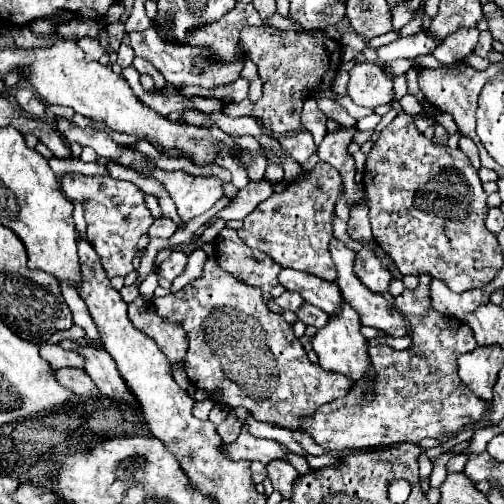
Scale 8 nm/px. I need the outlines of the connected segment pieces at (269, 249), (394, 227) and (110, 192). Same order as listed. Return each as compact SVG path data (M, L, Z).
M318 162L310 172L300 174L292 180L284 192L272 194L260 202L254 212L244 218L244 226L238 236L260 252L266 252L282 268L294 268L314 274L322 280L336 280L336 266L330 258L328 244L332 240L332 220L338 198L342 196L342 178L336 168L326 162Z
M400 112L384 128L380 138L368 152L368 164L362 182L370 206L372 234L378 246L394 260L396 268L402 274L426 274L430 278L438 278L446 282L452 292L484 288L488 282L494 280L494 276L502 268L502 250L496 236L484 226L488 212L486 192L476 168L472 168L462 150L450 150L448 146L438 146L430 142L416 130L412 116Z
M66 174L62 178L62 190L68 199L78 200L78 202L84 204L84 218L88 222L88 232L86 234L88 234L88 240L94 246L96 254L100 256L100 262L102 262L108 278L130 274L134 270L132 258L134 258L134 252L136 252L136 244L138 244L140 236L144 232L148 232L148 228L154 222L150 210L144 204L144 192L138 186L134 186L132 182L114 180L110 176L82 176L82 174Z

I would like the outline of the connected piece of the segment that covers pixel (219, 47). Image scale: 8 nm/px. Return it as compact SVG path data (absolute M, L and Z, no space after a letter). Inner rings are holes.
M236 4L220 22L188 34L188 44L208 44L220 60L232 60L240 48L238 36L246 26L262 26L262 18L252 4Z

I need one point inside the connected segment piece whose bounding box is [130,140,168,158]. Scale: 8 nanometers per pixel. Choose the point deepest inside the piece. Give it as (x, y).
(144, 146)

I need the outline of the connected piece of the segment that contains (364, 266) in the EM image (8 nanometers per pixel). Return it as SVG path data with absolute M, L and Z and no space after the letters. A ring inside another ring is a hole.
M370 250L356 252L354 274L368 290L372 290L376 294L384 294L388 290L390 280L392 280L390 272L380 264L380 260Z

